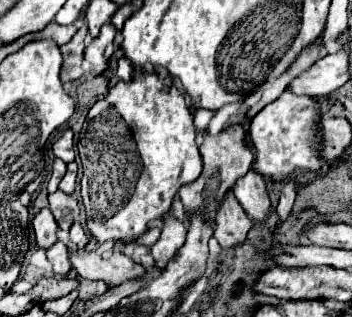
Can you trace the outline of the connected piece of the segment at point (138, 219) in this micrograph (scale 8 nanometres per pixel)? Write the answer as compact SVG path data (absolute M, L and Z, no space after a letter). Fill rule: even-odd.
M144 73L134 77L130 83L118 83L112 87L106 99L90 107L86 123L88 129L78 141L78 151L82 159L82 201L88 231L98 243L136 243L136 239L148 231L150 221L164 219L180 187L196 181L202 173L202 157L194 141L196 131L192 125L192 113L184 95L170 79L158 79L158 75Z

